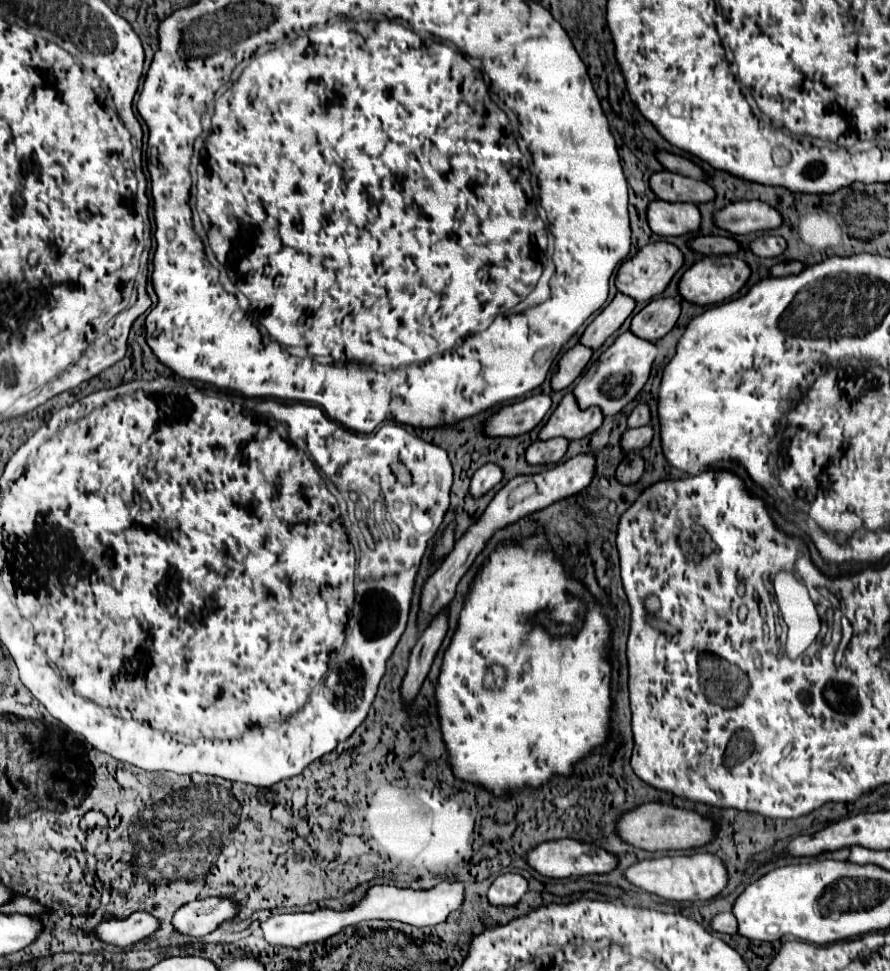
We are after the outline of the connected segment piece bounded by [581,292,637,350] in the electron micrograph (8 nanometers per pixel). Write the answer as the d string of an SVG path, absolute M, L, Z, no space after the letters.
M617 292L615 298L613 298L613 302L587 326L587 330L581 336L581 344L597 350L631 316L635 304L637 302L631 296Z

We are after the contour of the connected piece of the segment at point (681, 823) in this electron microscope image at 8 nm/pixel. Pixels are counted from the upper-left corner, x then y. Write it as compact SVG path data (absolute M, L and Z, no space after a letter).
M661 802L655 804L643 804L619 820L619 836L623 840L629 840L629 844L643 848L643 850L685 850L685 848L697 848L713 840L713 824L711 820L701 818L695 812L687 812L681 808L673 808Z

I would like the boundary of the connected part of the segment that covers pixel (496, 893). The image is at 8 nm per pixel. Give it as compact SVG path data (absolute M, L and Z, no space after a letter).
M509 872L495 878L495 882L487 892L487 898L495 906L511 906L511 904L517 904L527 890L529 890L527 880L521 874Z

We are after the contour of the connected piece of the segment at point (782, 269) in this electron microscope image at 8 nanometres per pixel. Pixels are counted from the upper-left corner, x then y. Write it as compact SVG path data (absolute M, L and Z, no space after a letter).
M785 260L785 262L781 262L781 264L771 268L771 276L793 276L793 274L799 274L803 268L805 268L803 262Z

